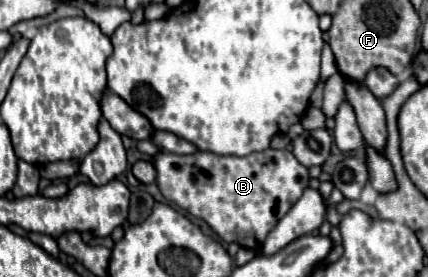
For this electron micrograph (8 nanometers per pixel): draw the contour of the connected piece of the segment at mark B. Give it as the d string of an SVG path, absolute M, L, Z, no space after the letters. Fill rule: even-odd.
M273 150L255 152L249 156L217 156L211 152L195 152L189 156L159 152L153 156L153 166L157 170L157 186L165 200L177 204L181 210L189 212L195 218L201 218L217 236L227 244L237 242L243 248L259 250L267 234L277 226L277 222L291 210L291 206L301 198L303 190L309 184L309 170L297 162L291 150Z

